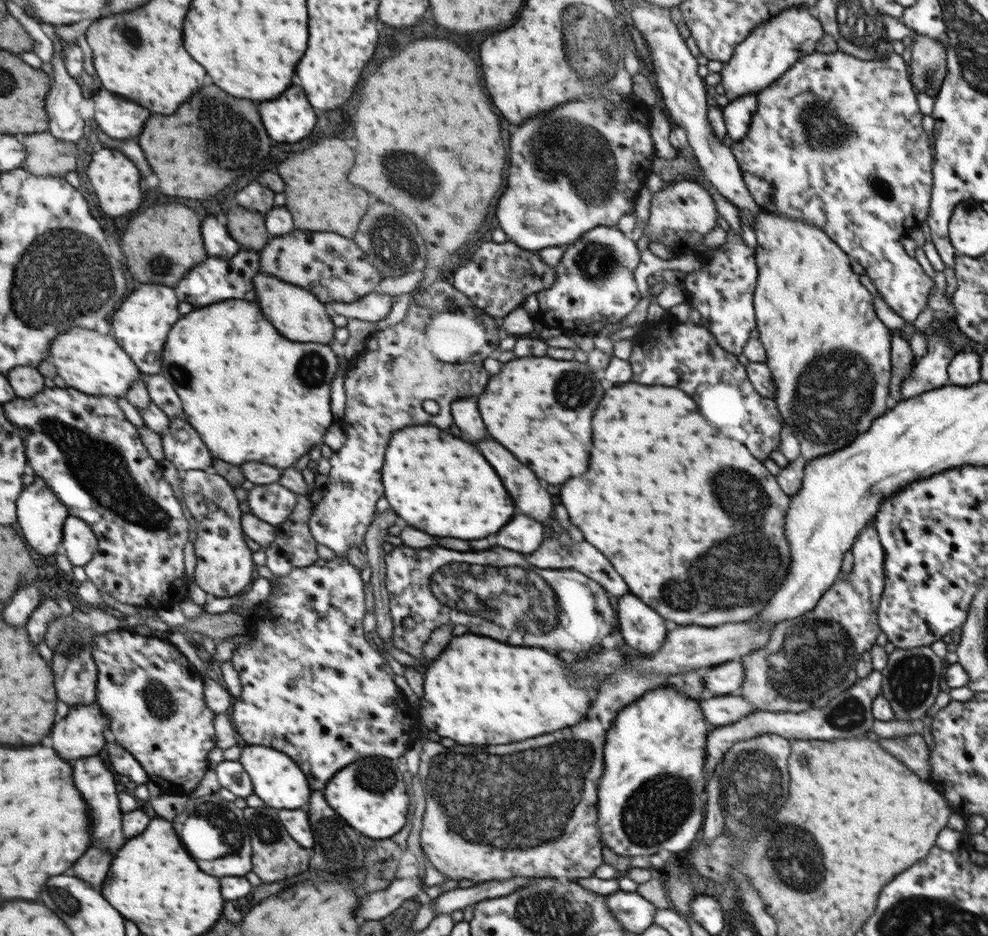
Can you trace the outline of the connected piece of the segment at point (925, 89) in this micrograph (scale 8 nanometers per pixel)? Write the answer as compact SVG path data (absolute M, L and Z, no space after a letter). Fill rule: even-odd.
M911 32L910 37L908 72L912 75L912 83L919 92L934 99L946 73L945 49L928 36Z

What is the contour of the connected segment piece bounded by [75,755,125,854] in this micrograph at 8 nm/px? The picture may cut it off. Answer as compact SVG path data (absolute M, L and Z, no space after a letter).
M98 755L77 760L75 772L77 772L77 786L81 788L83 796L89 800L89 804L93 804L93 820L95 820L95 812L97 812L97 830L93 830L93 838L97 834L97 846L109 848L113 854L117 854L121 844L125 842L125 838L123 838L124 813L121 812L121 806L119 806L121 787L118 783L117 774Z

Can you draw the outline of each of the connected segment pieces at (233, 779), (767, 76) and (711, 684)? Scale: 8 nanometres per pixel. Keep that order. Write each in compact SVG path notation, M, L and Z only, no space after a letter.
M223 760L215 769L222 787L234 795L245 799L256 794L256 790L253 790L253 782L251 782L252 777L241 761Z
M803 6L789 8L763 23L756 24L739 46L734 48L731 58L723 63L718 72L721 76L718 91L723 92L728 100L763 91L779 79L797 59L813 53L815 43L823 34L823 27L813 15L813 9Z
M727 661L707 668L705 676L702 676L705 696L737 694L743 675L740 661Z

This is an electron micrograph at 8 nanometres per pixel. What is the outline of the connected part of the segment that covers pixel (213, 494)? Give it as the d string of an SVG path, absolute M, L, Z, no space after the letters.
M213 470L185 471L182 475L184 502L196 521L196 541L193 546L197 558L195 583L208 597L234 597L241 595L246 584L253 582L254 552L247 546L242 519L232 484Z

